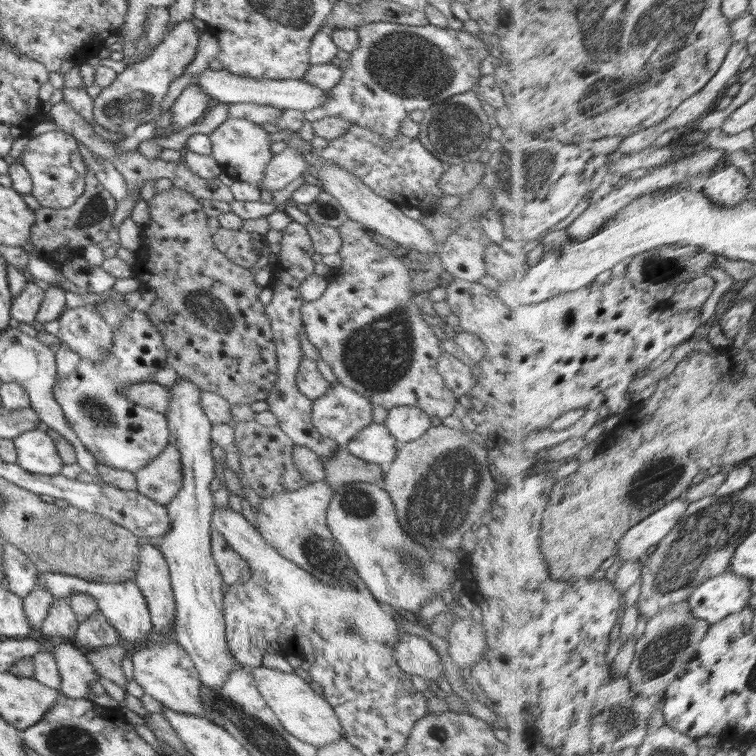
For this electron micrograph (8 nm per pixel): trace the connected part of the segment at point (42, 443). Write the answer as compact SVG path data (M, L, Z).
M44 427L28 430L13 438L14 448L18 454L18 466L34 474L56 475L62 472L62 460L58 456L54 440L45 433Z

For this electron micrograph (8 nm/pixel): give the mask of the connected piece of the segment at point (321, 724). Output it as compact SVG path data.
M262 664L251 668L250 671L254 675L258 692L262 694L262 698L266 700L266 704L270 706L280 725L293 737L314 745L317 749L343 738L341 723L331 710L332 706L310 688L302 677L294 672L284 673L264 667Z

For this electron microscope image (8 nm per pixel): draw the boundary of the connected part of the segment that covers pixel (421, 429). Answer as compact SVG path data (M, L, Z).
M397 406L389 409L383 422L399 445L420 438L430 425L430 417L414 406Z

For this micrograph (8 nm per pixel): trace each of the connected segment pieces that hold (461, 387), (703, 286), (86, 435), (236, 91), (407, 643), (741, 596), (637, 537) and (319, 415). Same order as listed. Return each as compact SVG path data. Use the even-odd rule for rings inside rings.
M444 350L438 357L436 370L445 386L454 394L454 398L468 395L475 384L471 378L472 367Z
M704 274L690 281L683 291L675 292L670 298L670 302L678 312L698 310L708 302L708 298L712 296L712 292L717 285L712 276Z
M144 306L136 307L130 313L126 313L124 321L114 332L113 340L106 359L102 359L102 361L94 359L92 361L88 357L81 358L76 370L66 374L62 380L55 382L53 394L56 402L60 404L62 414L68 420L72 432L86 446L86 450L89 450L90 454L96 458L98 464L106 464L106 466L118 470L135 473L148 465L154 457L158 456L158 453L164 450L171 434L164 414L130 401L123 391L126 391L130 386L152 381L154 373L158 372L160 368L164 368L166 364L168 365L168 352L162 333L148 318Z
M210 67L198 74L196 84L200 86L203 94L209 98L218 100L219 103L237 104L246 102L249 104L260 104L265 106L272 106L277 110L296 110L304 114L308 110L317 108L322 102L327 100L325 96L326 90L320 90L303 79L282 80L282 79L268 79L268 78L252 78L234 74L229 70L212 70Z
M403 632L400 635L393 656L402 671L411 676L422 676L424 680L438 682L444 676L444 670L441 657L432 644L417 635Z
M728 570L692 594L689 599L691 612L711 626L723 622L749 607L750 598L754 595L751 586L752 580Z
M682 496L645 518L622 537L616 557L623 558L625 562L642 558L652 546L659 545L680 524L680 519L691 504L688 498Z
M334 384L312 403L312 424L323 437L332 438L346 447L358 431L372 423L372 408L368 398L343 385Z

